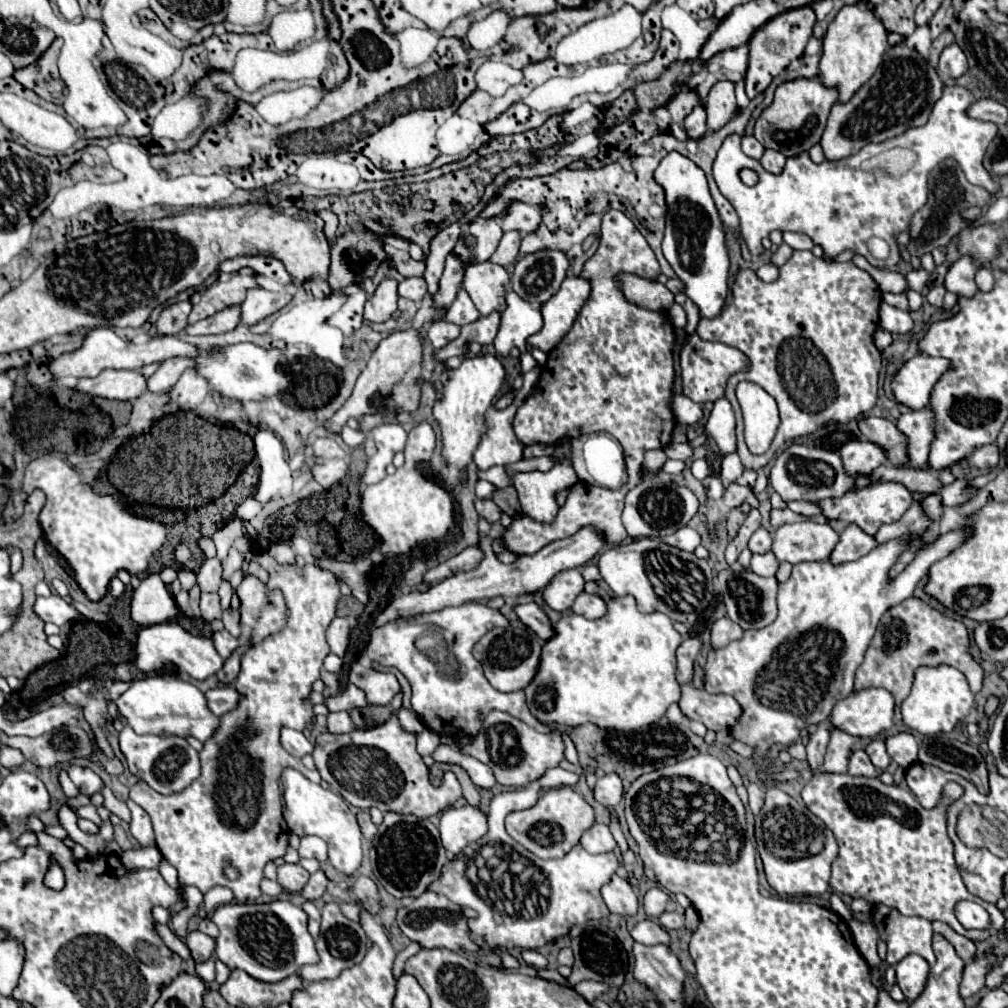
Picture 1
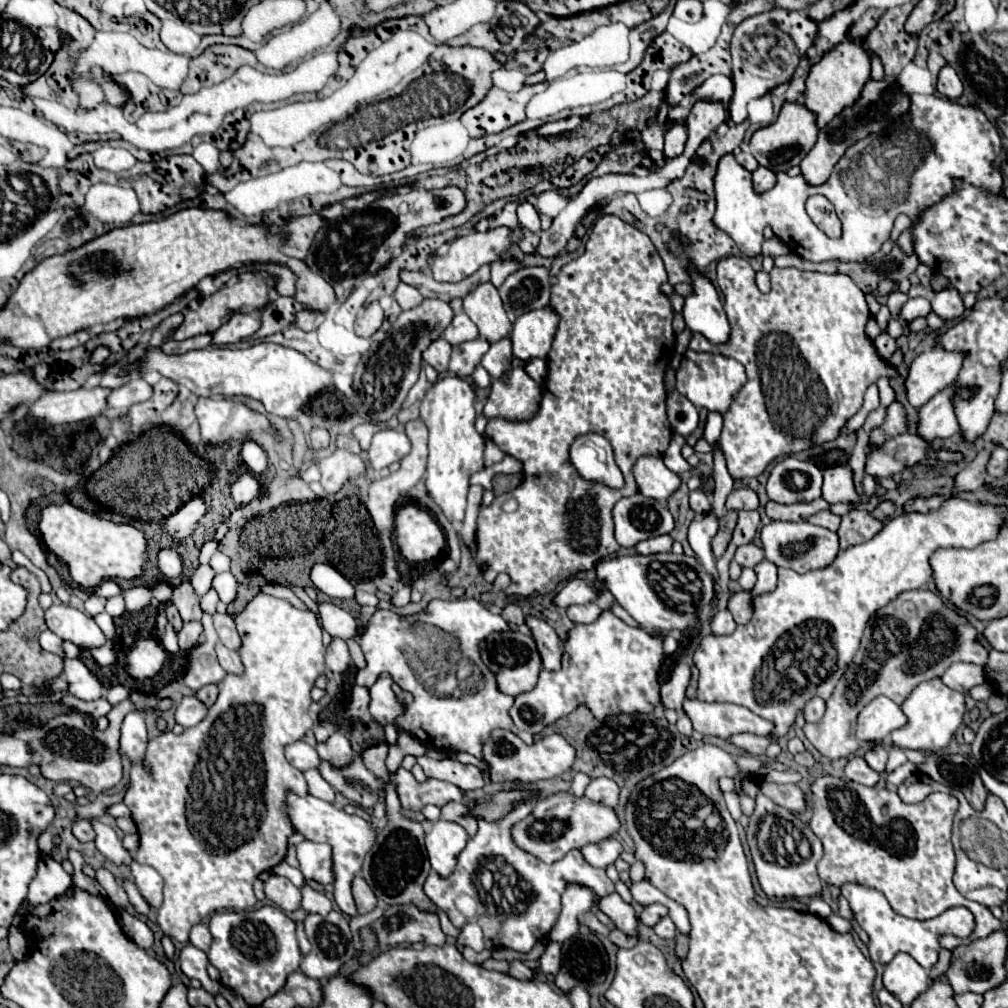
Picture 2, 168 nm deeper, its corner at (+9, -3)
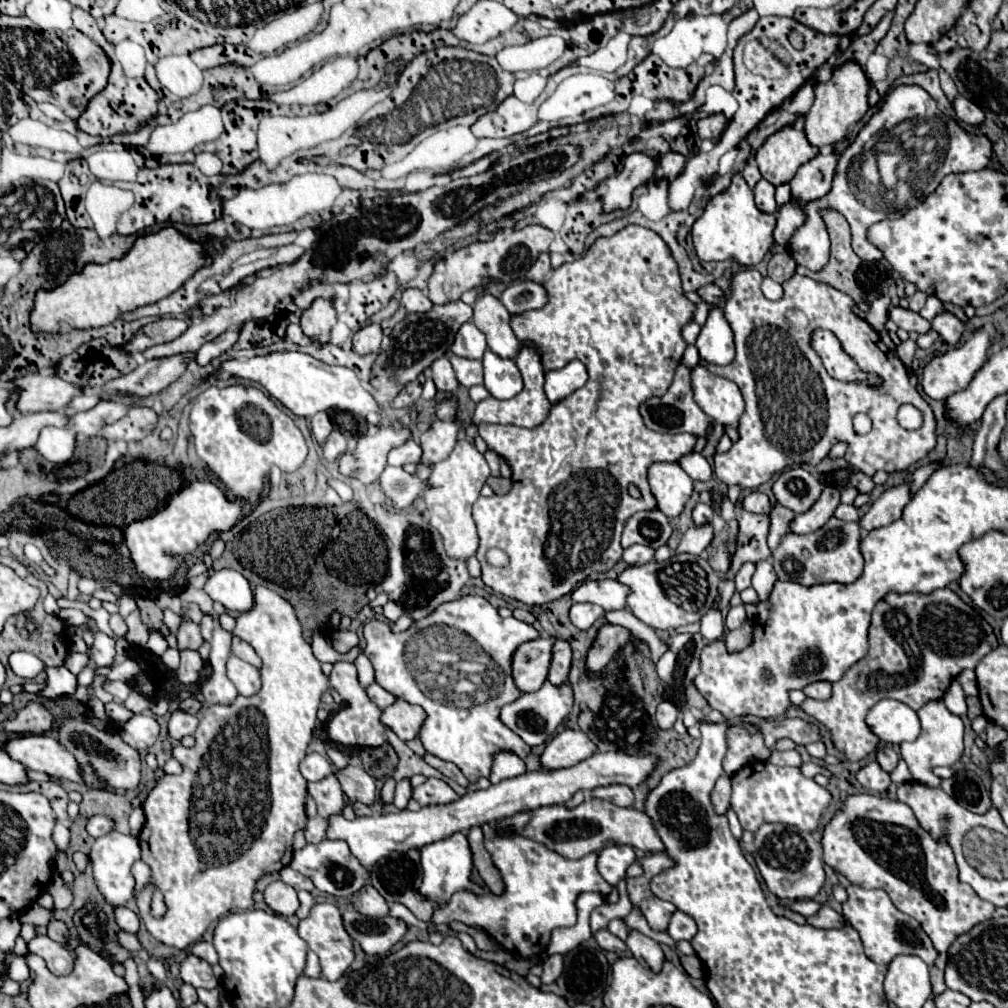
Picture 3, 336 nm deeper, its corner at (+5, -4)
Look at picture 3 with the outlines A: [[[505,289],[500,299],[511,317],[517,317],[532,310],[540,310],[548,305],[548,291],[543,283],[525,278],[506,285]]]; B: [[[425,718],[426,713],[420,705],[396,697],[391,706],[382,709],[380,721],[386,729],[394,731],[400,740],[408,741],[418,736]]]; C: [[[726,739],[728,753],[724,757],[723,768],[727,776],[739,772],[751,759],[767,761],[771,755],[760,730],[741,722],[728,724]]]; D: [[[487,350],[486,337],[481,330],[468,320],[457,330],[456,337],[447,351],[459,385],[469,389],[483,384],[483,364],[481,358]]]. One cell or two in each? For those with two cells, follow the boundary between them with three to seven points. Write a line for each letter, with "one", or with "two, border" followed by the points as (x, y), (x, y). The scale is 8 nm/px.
A: one
B: one
C: one
D: two, border (449, 351), (451, 350), (464, 357), (480, 359)

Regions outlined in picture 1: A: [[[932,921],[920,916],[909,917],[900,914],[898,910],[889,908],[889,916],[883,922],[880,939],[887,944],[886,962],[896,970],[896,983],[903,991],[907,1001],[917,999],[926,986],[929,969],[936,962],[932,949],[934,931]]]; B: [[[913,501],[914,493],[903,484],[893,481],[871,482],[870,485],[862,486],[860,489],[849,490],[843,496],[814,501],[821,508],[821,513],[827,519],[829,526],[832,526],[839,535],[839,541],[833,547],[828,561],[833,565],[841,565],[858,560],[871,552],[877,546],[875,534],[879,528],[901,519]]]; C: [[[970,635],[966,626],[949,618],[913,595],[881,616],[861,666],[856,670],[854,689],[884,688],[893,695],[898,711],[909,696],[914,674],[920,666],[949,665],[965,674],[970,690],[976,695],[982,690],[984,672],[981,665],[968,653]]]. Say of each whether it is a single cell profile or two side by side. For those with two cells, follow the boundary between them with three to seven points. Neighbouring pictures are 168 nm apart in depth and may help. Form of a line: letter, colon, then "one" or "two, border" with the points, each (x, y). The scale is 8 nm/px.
A: two, border (931, 965), (918, 953), (908, 953), (894, 967)
B: two, border (840, 535), (852, 523), (874, 537)
C: one

